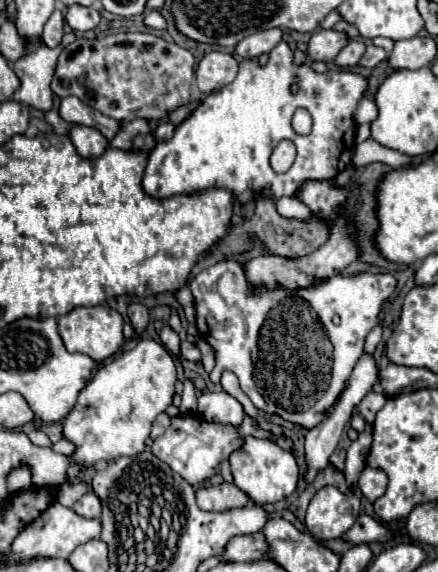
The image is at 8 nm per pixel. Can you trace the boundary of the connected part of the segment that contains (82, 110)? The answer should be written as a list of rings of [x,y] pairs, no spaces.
[[[64,97],[60,99],[60,109],[58,109],[60,117],[66,123],[76,123],[76,125],[88,125],[98,129],[102,135],[106,135],[108,139],[112,139],[120,127],[120,123],[116,119],[110,119],[106,115],[102,115],[98,109],[78,101],[78,97]]]

